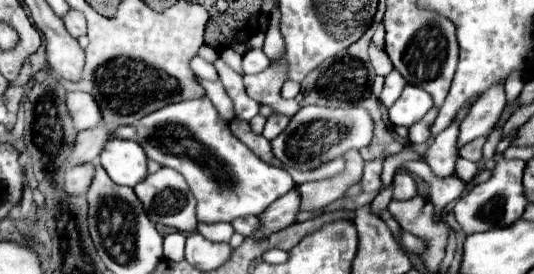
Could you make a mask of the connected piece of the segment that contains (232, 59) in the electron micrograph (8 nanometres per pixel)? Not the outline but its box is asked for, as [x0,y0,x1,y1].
[220,48,244,75]

